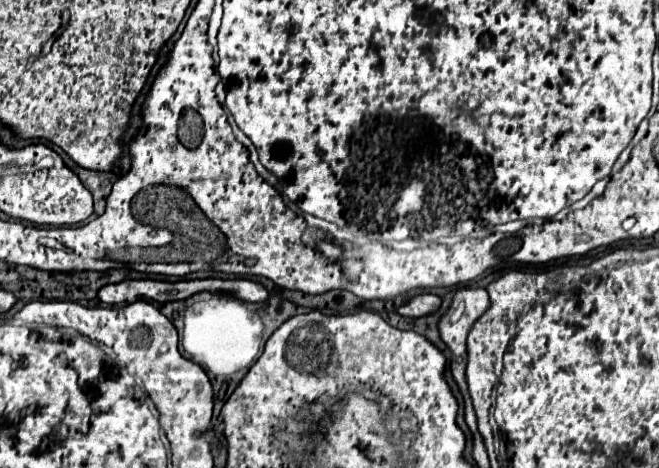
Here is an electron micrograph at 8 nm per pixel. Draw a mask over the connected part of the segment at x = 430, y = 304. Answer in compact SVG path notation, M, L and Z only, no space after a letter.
M418 294L412 300L408 300L406 304L402 304L396 312L400 316L408 316L408 318L420 318L426 314L432 314L434 310L438 310L440 306L440 298L434 294Z

